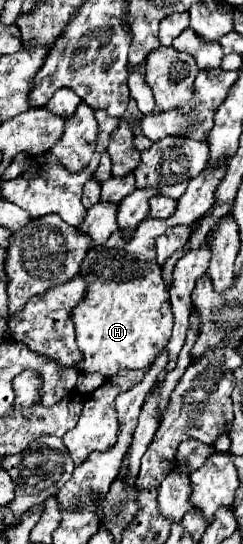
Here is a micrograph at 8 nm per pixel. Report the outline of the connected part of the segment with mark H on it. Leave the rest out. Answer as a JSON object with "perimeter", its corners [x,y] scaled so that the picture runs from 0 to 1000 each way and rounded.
{"perimeter":[[[848,305],[848,313],[831,313],[831,320],[815,320],[815,327],[782,331],[774,349],[733,368],[733,382],[724,382],[716,397],[700,397],[683,404],[601,401],[535,441],[519,441],[510,430],[494,423],[477,423],[444,438],[436,449],[362,460],[362,467],[337,482],[337,493],[329,493],[329,504],[346,507],[354,522],[362,522],[362,540],[354,540],[346,555],[321,559],[305,570],[313,629],[346,651],[346,662],[321,673],[329,684],[412,684],[420,691],[444,695],[444,691],[469,691],[502,676],[617,676],[617,669],[634,665],[634,654],[683,640],[683,632],[700,625],[700,607],[708,607],[708,570],[700,570],[700,555],[691,555],[691,526],[675,522],[667,493],[642,482],[634,441],[658,430],[675,430],[675,423],[700,415],[733,415],[733,412],[782,415],[823,397],[840,397],[848,386],[864,386],[864,371],[881,371],[881,349],[897,346],[897,335],[914,335],[922,316],[930,316],[922,305],[881,305],[881,313],[864,313],[864,305]]]}

